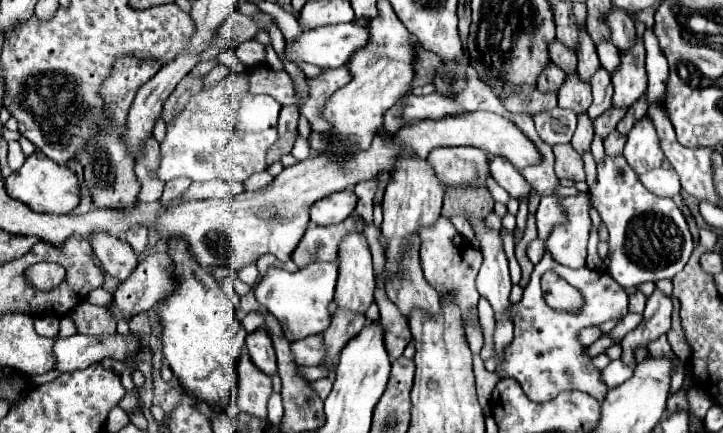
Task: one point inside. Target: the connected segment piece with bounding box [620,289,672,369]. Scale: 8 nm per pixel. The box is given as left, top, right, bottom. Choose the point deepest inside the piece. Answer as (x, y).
(656, 322)

